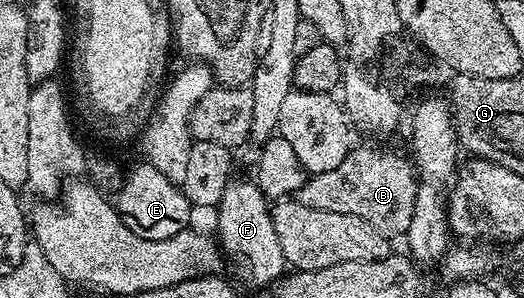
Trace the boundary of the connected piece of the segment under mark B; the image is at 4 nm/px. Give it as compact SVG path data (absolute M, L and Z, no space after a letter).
M355 147L348 155L344 155L338 167L330 171L311 173L300 190L300 199L304 207L316 207L320 211L337 211L339 215L356 215L356 219L364 219L376 227L386 237L401 238L411 222L413 208L416 206L416 195L419 178L411 162L397 157L394 153L381 153L378 149L361 149Z

